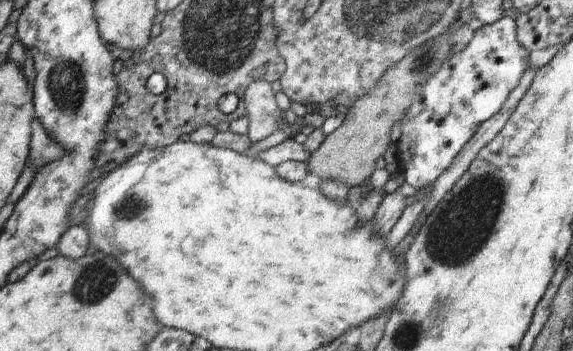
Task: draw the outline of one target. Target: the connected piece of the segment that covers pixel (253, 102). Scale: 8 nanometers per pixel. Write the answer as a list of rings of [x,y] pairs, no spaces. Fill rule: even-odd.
[[[255,80],[245,89],[244,98],[249,120],[248,133],[251,143],[257,143],[270,137],[279,126],[282,110],[277,106],[271,83]]]

